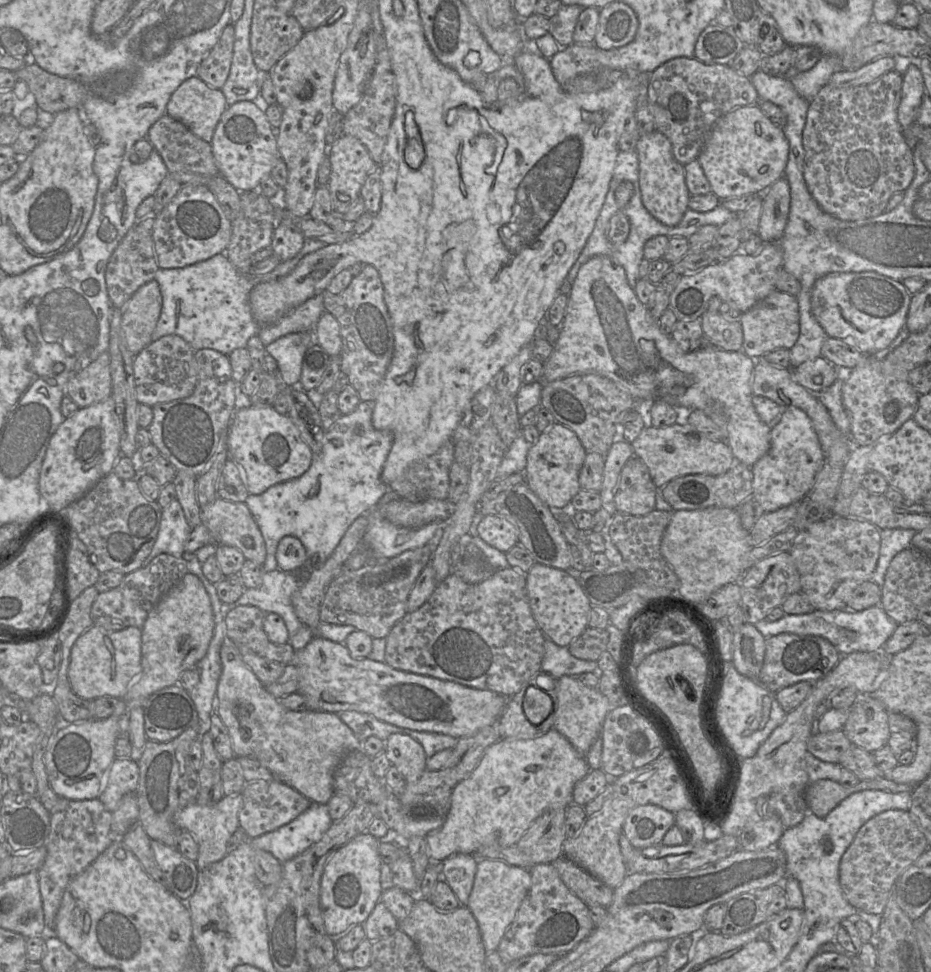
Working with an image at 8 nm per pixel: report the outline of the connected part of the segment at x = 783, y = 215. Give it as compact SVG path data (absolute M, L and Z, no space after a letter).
M783 176L763 193L763 208L757 234L766 242L782 237L790 210L790 188Z

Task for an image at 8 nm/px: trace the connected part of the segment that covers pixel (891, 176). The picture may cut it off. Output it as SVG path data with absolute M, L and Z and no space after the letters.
M892 70L867 85L850 88L837 88L829 84L824 85L810 102L802 135L802 145L805 152L803 177L811 196L824 212L843 221L856 221L875 217L885 211L893 195L903 193L911 184L915 175L914 153L913 149L907 145L903 137L903 129L898 122L898 108L901 101L902 85L903 74L898 70Z

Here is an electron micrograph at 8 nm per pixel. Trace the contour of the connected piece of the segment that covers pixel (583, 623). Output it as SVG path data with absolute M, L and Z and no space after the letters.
M535 563L526 574L528 603L532 615L545 637L568 647L588 627L592 604L572 571Z

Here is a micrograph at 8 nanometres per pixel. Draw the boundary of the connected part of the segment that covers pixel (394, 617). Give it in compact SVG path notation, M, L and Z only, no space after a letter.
M424 545L393 558L369 562L355 570L343 570L325 591L319 612L321 623L351 625L372 638L386 638L393 626L408 613L409 593L430 557L430 546Z

